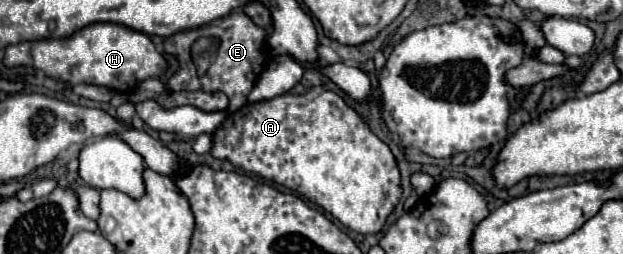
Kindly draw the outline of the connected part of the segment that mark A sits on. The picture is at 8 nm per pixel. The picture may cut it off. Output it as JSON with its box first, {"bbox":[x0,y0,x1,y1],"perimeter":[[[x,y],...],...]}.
{"bbox":[210,87,402,233],"perimeter":[[[312,87],[302,95],[286,93],[268,101],[246,103],[226,117],[226,121],[212,133],[212,141],[214,145],[210,155],[214,159],[228,161],[248,173],[272,179],[278,185],[300,193],[336,217],[342,225],[358,233],[378,233],[402,195],[400,173],[390,147],[370,131],[358,111],[354,111],[338,93],[326,87]]]}

